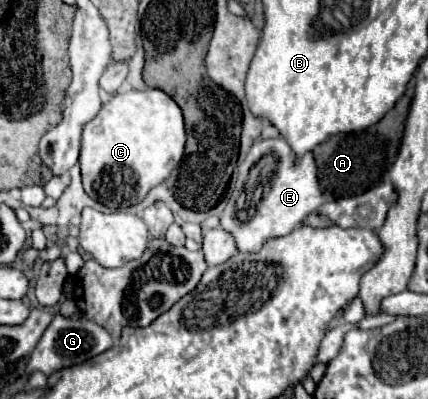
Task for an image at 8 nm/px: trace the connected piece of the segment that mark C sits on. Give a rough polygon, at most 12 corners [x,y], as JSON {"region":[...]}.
{"region":[[151,87],[83,127],[85,193],[137,205],[181,165],[183,113]]}

